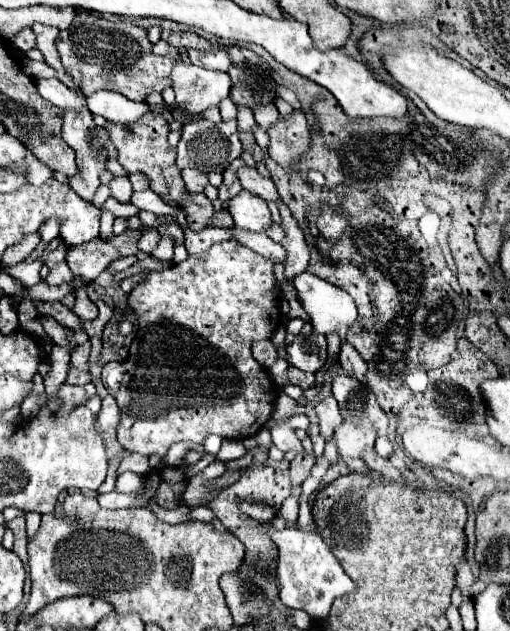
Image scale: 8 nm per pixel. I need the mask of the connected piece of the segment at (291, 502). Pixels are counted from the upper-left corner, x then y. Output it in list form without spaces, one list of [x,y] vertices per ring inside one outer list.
[[[289,496],[287,500],[283,500],[283,504],[279,508],[279,516],[283,516],[287,524],[295,524],[297,522],[297,510],[299,510],[299,500],[295,496]]]

